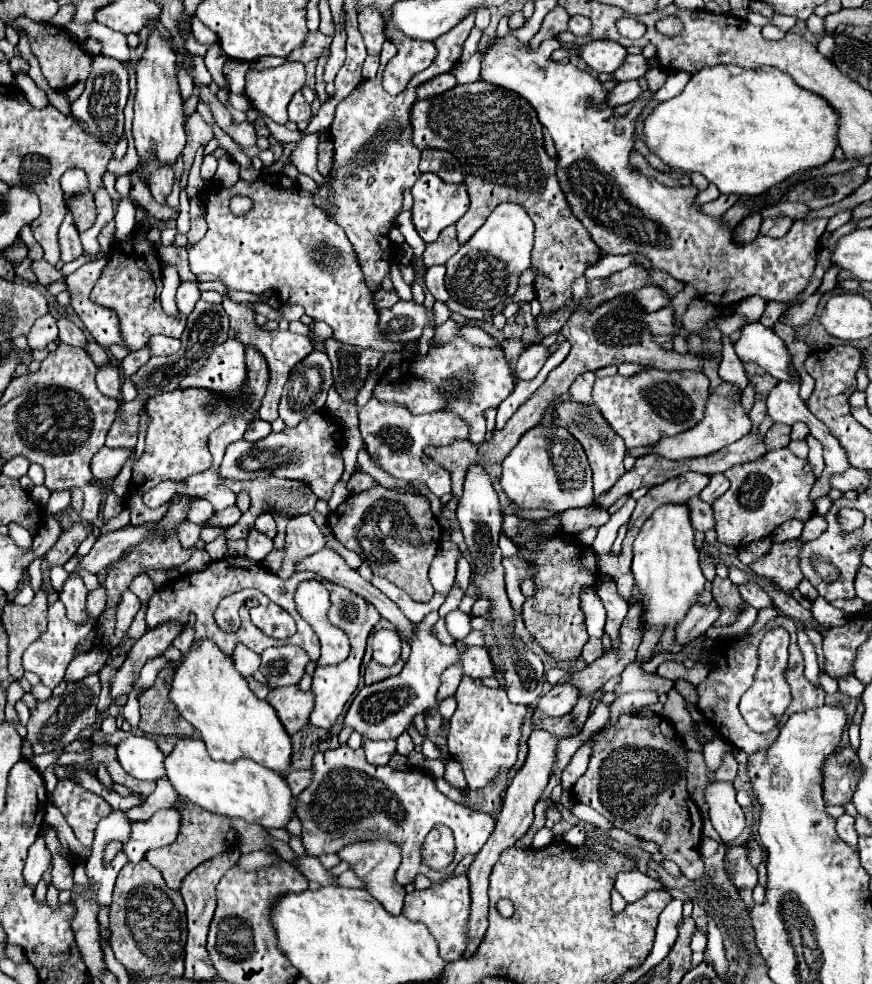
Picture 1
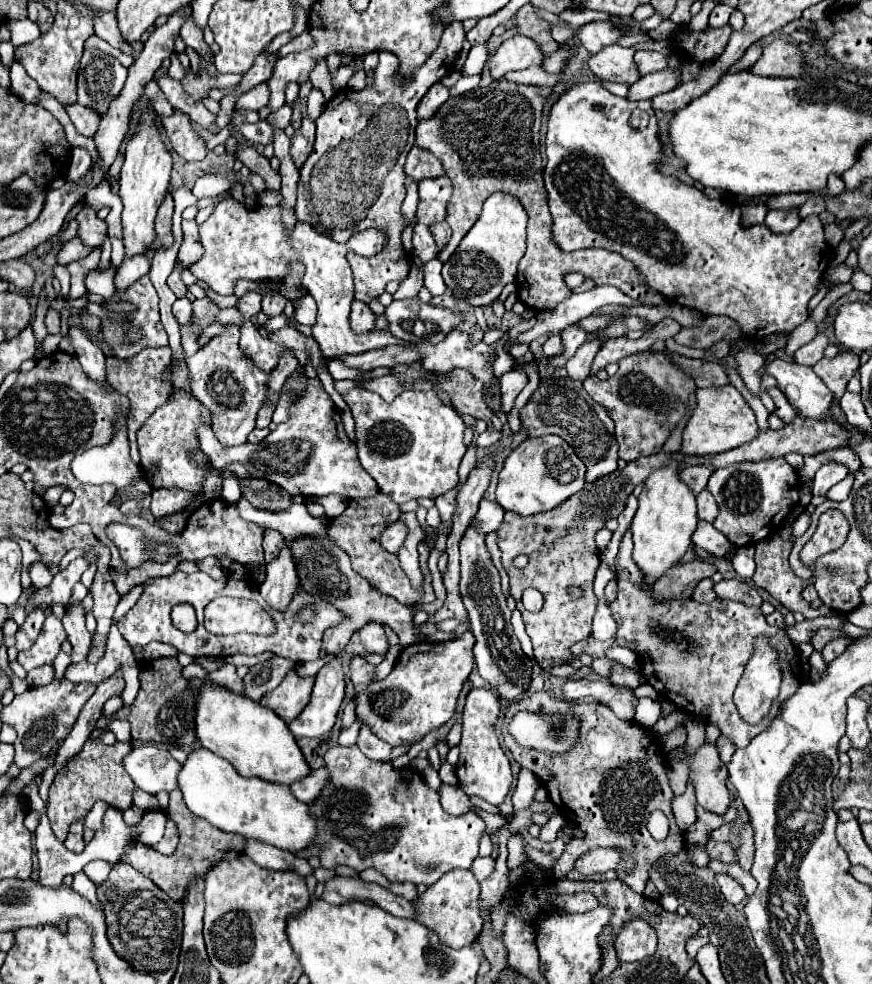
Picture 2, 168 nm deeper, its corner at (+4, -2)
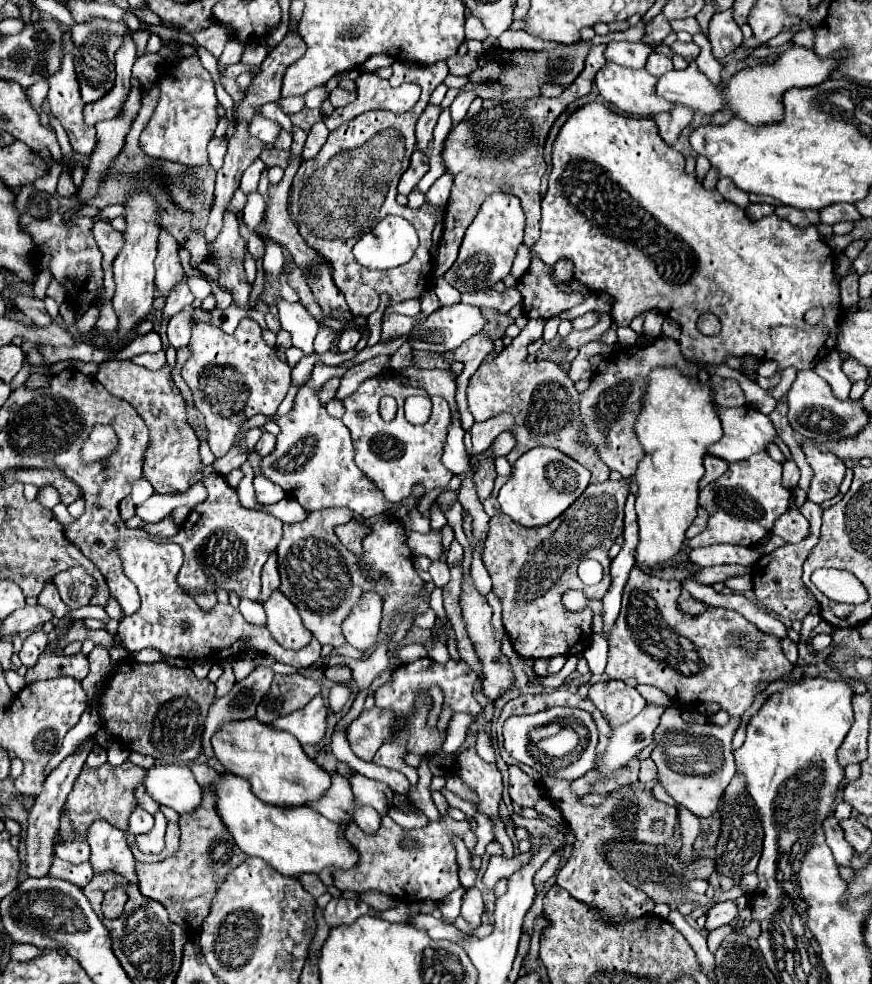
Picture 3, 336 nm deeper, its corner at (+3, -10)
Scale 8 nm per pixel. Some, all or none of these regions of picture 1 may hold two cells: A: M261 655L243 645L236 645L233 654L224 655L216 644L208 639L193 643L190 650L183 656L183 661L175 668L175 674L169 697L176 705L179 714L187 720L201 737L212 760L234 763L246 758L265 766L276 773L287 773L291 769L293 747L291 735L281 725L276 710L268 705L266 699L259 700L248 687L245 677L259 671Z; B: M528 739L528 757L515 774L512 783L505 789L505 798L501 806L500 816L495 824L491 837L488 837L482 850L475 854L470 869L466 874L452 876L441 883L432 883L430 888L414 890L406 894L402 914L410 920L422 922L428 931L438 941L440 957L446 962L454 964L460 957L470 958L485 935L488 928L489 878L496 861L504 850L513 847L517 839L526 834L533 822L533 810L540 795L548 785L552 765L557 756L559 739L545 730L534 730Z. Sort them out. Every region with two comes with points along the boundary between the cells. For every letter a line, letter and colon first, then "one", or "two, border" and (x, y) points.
A: two, border (231, 654), (235, 668), (244, 677)
B: two, border (467, 873), (470, 892), (470, 913), (466, 931), (467, 943), (463, 956)

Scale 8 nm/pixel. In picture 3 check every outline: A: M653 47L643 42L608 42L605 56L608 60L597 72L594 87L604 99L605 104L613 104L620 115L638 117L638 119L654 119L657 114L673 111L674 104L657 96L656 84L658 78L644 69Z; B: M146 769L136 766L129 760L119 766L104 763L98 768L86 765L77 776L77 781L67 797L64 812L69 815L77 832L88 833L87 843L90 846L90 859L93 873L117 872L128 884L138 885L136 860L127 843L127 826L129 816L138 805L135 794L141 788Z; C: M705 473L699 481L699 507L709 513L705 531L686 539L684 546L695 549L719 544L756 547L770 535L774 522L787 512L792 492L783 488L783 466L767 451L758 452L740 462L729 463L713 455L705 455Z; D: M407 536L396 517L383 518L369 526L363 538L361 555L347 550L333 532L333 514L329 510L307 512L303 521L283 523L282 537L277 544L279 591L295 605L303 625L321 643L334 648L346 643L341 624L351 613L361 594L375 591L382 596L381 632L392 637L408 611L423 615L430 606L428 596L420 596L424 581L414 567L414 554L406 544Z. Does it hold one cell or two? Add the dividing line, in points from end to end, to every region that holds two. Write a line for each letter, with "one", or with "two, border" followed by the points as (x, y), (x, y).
A: two, border (608, 61), (614, 61), (626, 67), (643, 69)
B: two, border (124, 830), (114, 827), (104, 819), (97, 819), (88, 828), (87, 832)
C: two, border (729, 463), (722, 474), (700, 488)
D: one

